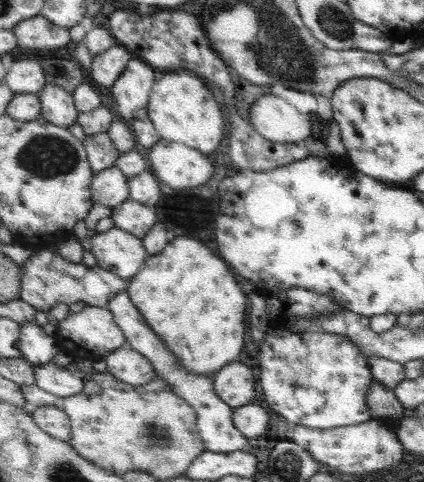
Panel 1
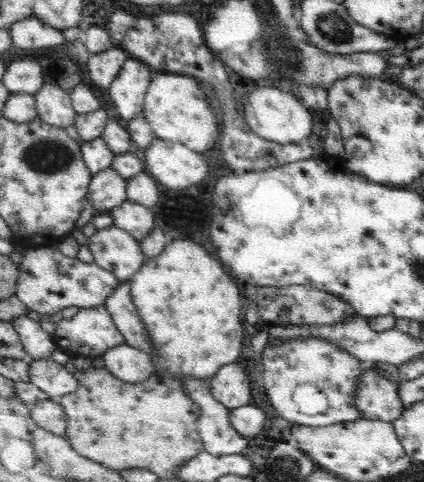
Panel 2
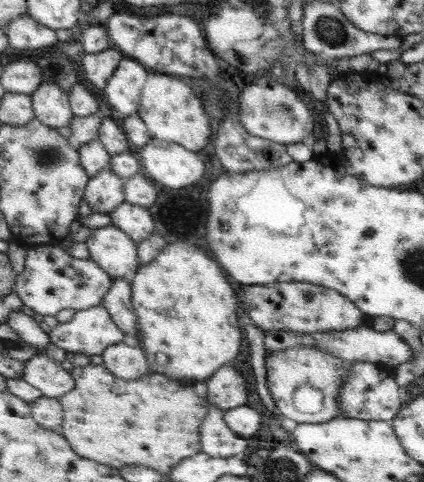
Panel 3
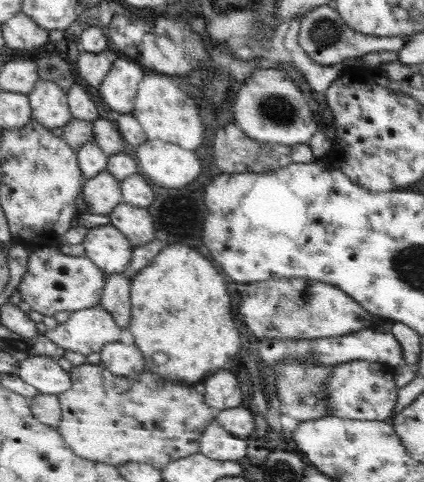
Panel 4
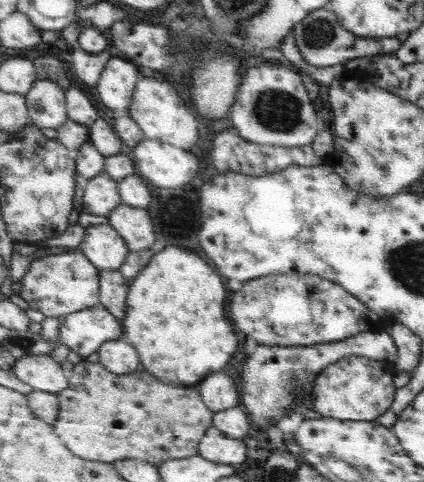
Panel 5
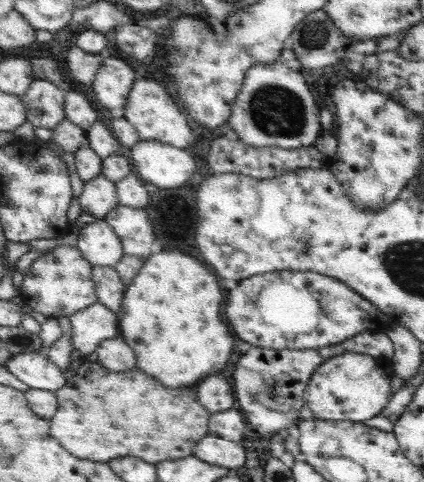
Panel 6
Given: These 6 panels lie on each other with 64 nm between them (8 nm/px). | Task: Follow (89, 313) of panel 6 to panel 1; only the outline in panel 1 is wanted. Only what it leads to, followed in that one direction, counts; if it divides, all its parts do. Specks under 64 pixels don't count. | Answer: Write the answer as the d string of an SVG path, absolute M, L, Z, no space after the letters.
M85 306L77 314L67 314L67 318L57 324L55 336L61 340L61 344L65 344L67 350L75 348L75 350L97 354L97 356L105 356L105 354L121 348L121 344L125 342L121 328L113 320L113 314L107 308L93 308L93 306Z

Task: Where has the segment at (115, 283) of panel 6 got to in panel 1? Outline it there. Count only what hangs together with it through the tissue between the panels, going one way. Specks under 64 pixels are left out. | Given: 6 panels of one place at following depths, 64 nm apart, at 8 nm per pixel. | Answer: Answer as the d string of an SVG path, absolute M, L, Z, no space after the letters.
M123 288L117 296L113 296L113 298L109 300L107 310L113 314L115 324L121 328L121 332L123 332L123 336L125 336L125 342L127 342L133 350L137 350L141 356L145 356L145 358L151 362L151 366L153 366L153 370L155 370L155 376L159 376L159 378L163 378L165 382L169 382L171 388L173 388L173 392L175 392L177 396L181 396L187 404L191 404L191 406L195 408L195 414L197 414L197 434L199 434L199 440L203 440L205 450L207 450L207 452L213 452L213 454L231 454L231 452L241 452L241 450L245 450L245 448L247 448L247 446L245 446L247 440L235 430L235 426L233 426L233 422L231 422L231 412L233 412L233 410L231 410L225 402L221 402L221 398L217 398L217 394L213 392L213 382L211 382L211 378L207 378L207 376L197 376L197 374L189 374L187 370L183 370L183 368L177 364L175 356L173 356L169 350L165 350L163 344L157 342L155 334L147 328L143 316L137 312L137 308L133 306L133 302L129 300L127 288Z

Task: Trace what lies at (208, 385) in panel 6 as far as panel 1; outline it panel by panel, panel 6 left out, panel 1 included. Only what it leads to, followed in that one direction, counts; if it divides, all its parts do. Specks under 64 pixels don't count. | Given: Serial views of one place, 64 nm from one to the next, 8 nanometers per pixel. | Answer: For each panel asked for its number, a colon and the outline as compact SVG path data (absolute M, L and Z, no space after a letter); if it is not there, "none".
1: M239 362L225 364L217 374L211 376L211 382L217 398L221 398L221 402L225 402L231 410L251 404L249 400L253 398L253 388L257 386L251 370Z
2: M227 364L211 376L209 394L227 410L235 410L247 406L249 402L249 380L241 366Z
3: M221 366L215 370L213 376L205 380L207 394L205 400L209 406L217 406L221 412L245 406L245 382L243 378L231 368L231 366Z
4: M225 368L207 376L201 384L205 386L203 400L215 412L221 412L227 408L239 408L243 404L235 376L231 372L227 372Z
5: M215 372L207 378L203 378L197 386L199 386L201 402L213 414L239 406L239 392L223 372Z

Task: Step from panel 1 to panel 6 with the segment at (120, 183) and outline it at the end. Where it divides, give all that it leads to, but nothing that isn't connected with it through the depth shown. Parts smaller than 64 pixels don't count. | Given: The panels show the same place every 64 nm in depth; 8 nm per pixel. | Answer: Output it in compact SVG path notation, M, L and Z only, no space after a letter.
M103 176L87 180L77 202L81 206L81 214L87 214L95 220L103 220L119 206L117 188L111 180L105 180Z

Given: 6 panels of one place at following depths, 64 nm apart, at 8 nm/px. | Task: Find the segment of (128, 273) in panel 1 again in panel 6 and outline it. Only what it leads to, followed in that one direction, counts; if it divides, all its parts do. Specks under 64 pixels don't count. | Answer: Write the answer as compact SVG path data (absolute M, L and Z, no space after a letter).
M95 220L79 228L81 230L75 238L75 248L85 260L89 260L89 264L115 266L123 258L121 240L107 222Z

